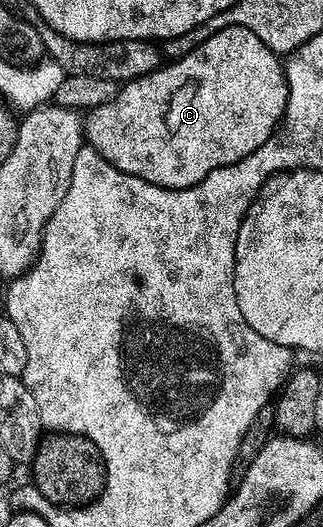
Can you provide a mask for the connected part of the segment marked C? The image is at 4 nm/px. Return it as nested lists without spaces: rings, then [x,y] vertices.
[[[235,24],[224,26],[224,30],[216,30],[216,34],[212,34],[212,38],[200,42],[200,46],[196,46],[188,54],[171,59],[171,61],[171,64],[163,63],[154,71],[144,74],[140,78],[125,81],[119,87],[118,93],[108,102],[104,102],[104,106],[96,106],[92,109],[92,114],[87,115],[84,120],[84,140],[89,147],[97,150],[109,164],[116,166],[116,170],[120,170],[124,174],[132,174],[144,182],[152,182],[152,186],[161,188],[191,188],[204,178],[208,178],[208,174],[212,174],[212,170],[220,170],[220,166],[240,162],[240,158],[248,158],[248,154],[252,154],[252,150],[256,150],[260,146],[264,146],[264,142],[268,142],[268,138],[274,133],[275,128],[282,123],[290,87],[286,81],[286,70],[279,53],[264,46],[264,42],[260,42],[260,38],[256,38],[256,34],[252,34],[252,30]]]

